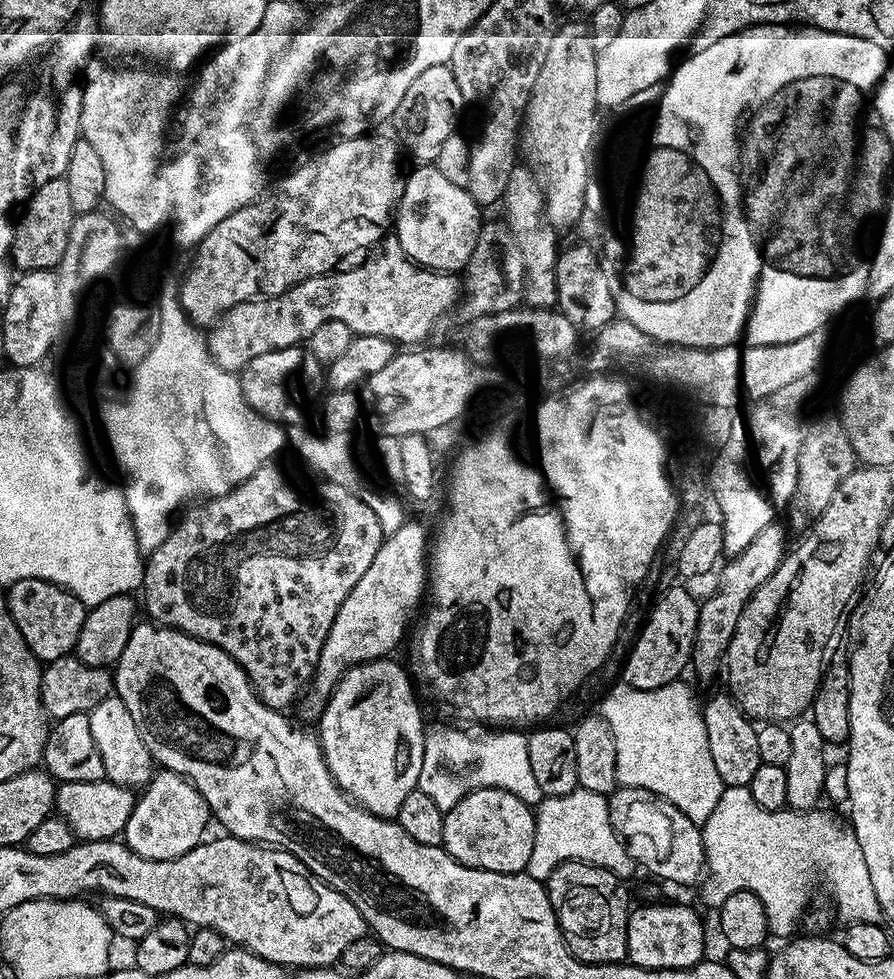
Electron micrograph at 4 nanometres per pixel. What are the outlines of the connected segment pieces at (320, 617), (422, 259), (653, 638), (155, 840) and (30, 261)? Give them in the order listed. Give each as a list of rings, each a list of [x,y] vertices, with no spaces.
[[[276,467],[259,468],[249,480],[239,484],[225,496],[214,496],[203,502],[193,503],[175,521],[162,546],[158,546],[158,550],[154,550],[154,554],[148,556],[144,565],[142,593],[144,592],[144,604],[148,607],[149,621],[163,624],[165,628],[177,628],[188,636],[205,640],[208,644],[226,650],[226,654],[230,654],[230,658],[234,658],[234,662],[238,662],[238,666],[246,673],[263,704],[277,710],[288,710],[288,707],[295,702],[296,695],[300,691],[303,693],[309,687],[312,677],[316,675],[316,663],[322,654],[326,634],[330,632],[330,626],[342,602],[346,602],[346,594],[350,594],[350,590],[358,586],[358,578],[362,578],[362,574],[366,574],[367,568],[370,567],[370,562],[374,562],[374,554],[378,554],[386,534],[378,526],[374,510],[370,510],[366,502],[362,502],[350,490],[346,490],[346,486],[334,480],[327,480],[320,474],[299,476],[296,472],[287,472],[284,468]]]
[[[420,166],[407,175],[404,185],[404,197],[400,200],[398,215],[394,220],[394,236],[408,251],[408,256],[424,268],[434,272],[451,272],[460,274],[473,263],[477,255],[476,247],[480,244],[480,212],[481,205],[468,193],[467,188],[454,186],[442,170],[435,166]]]
[[[683,586],[666,589],[657,598],[652,613],[647,613],[634,643],[626,653],[625,664],[622,664],[623,683],[629,688],[654,690],[658,686],[666,686],[671,680],[681,679],[680,671],[687,669],[692,659],[699,613],[700,604],[690,598]]]
[[[160,770],[139,793],[134,810],[122,833],[123,843],[134,854],[151,860],[173,860],[198,846],[205,839],[210,824],[206,798],[185,778],[167,770]]]
[[[67,179],[51,180],[46,186],[42,186],[30,201],[14,245],[14,260],[16,256],[16,264],[20,270],[34,272],[60,268],[72,248],[72,231],[76,228],[76,214],[78,214],[77,201]]]

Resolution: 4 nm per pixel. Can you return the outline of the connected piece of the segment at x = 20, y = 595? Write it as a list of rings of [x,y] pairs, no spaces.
[[[23,580],[7,585],[8,612],[14,618],[28,649],[37,660],[47,662],[69,655],[75,649],[86,609],[64,588],[45,580]]]

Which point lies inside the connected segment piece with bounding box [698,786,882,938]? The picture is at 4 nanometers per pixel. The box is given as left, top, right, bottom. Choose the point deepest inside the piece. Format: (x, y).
(746, 849)

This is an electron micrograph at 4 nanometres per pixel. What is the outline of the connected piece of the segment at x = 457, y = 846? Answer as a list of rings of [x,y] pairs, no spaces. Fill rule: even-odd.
[[[479,788],[466,798],[462,798],[444,814],[442,826],[442,845],[444,851],[452,857],[471,868],[481,868],[487,872],[523,872],[527,869],[530,860],[530,850],[534,850],[534,826],[536,825],[536,813],[533,805],[522,802],[522,798],[514,798],[506,790],[497,788]]]

